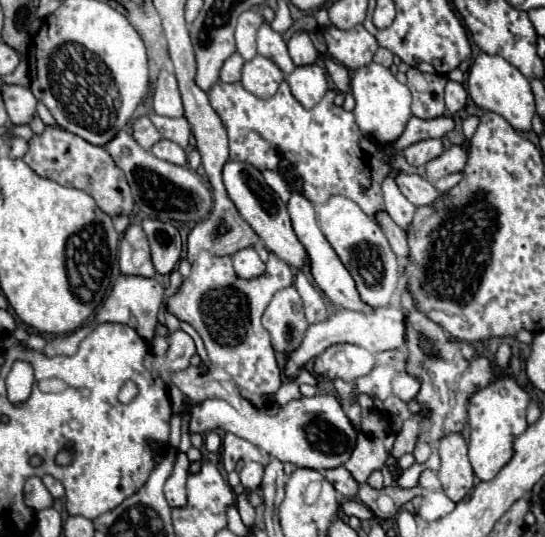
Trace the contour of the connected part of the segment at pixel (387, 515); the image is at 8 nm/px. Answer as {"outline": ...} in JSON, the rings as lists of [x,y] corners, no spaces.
{"outline":[[[362,483],[358,491],[358,499],[366,503],[376,517],[386,520],[394,517],[406,501],[426,493],[427,490],[419,485],[411,489],[398,485],[392,485],[390,489],[372,489],[370,485]]]}

